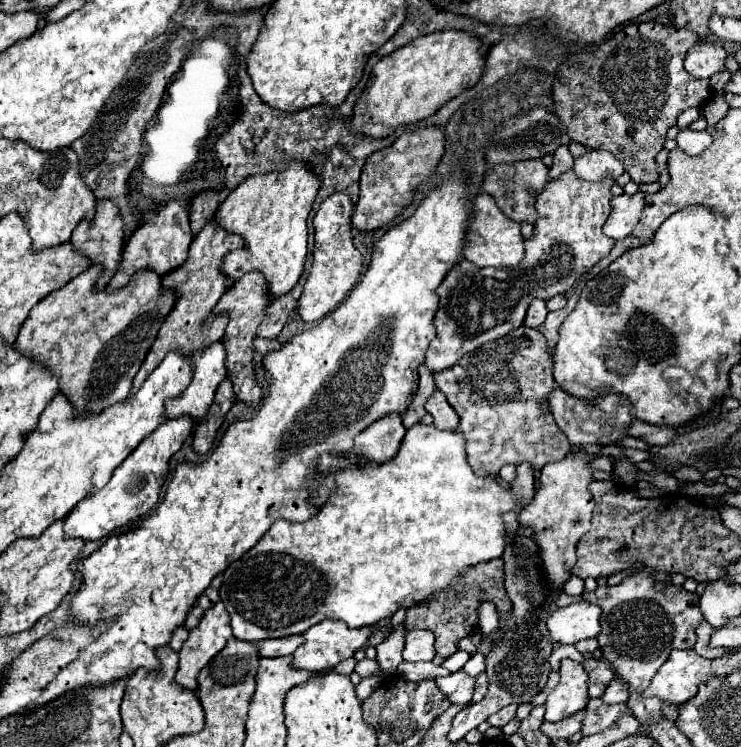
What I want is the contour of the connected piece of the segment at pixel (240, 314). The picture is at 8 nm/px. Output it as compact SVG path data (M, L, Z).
M251 272L251 274L245 274L239 282L231 284L231 288L223 294L221 302L213 310L213 316L219 316L219 314L229 316L229 324L227 324L225 336L223 336L223 344L227 350L227 360L225 360L227 378L233 384L235 398L249 406L257 406L263 396L263 390L259 388L259 384L253 376L253 340L255 340L257 326L261 324L261 320L265 316L267 306L269 306L269 296L265 290L263 276L259 272Z

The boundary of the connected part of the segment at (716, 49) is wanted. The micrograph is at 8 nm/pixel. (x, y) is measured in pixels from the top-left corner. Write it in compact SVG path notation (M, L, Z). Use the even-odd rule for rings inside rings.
M699 42L689 48L685 56L685 68L695 78L711 78L715 72L725 68L725 48L721 42Z

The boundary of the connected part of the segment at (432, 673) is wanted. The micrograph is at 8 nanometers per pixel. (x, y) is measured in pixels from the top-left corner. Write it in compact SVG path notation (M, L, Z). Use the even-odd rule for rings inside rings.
M403 662L397 670L403 678L407 680L413 680L413 682L421 682L425 678L439 678L443 674L449 674L443 666L437 666L433 662L417 662L417 664L409 664L409 662Z

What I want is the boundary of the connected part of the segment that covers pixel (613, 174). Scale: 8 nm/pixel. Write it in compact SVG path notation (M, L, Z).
M585 152L583 156L575 158L575 166L573 166L577 178L587 180L587 182L599 182L605 178L617 180L625 168L623 164L611 154L611 152Z

